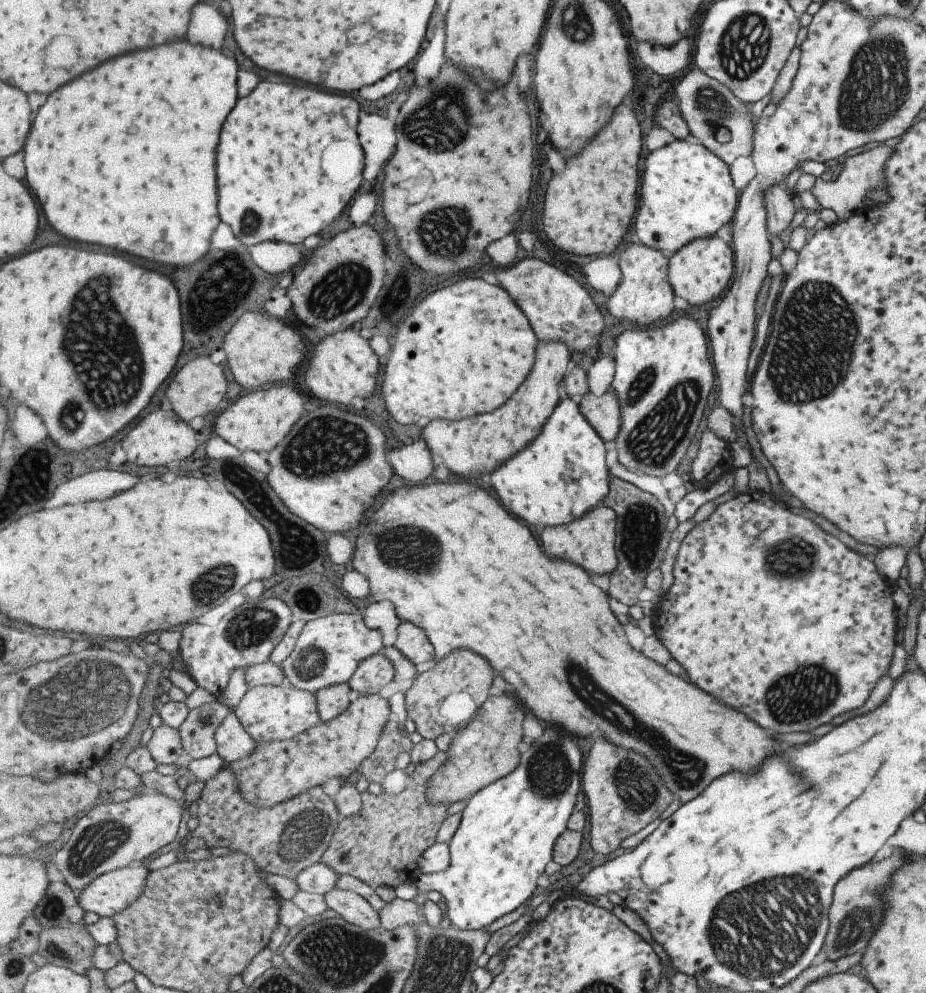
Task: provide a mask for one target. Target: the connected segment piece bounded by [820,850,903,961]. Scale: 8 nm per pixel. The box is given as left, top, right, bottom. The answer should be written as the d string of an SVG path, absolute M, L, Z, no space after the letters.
M895 850L889 858L875 862L875 864L867 864L863 868L857 868L837 882L837 886L834 886L835 890L833 890L833 902L827 910L829 924L820 948L827 961L836 961L863 950L869 936L881 922L881 914L883 914L883 904L877 900L875 890L885 886L889 882L889 874L895 868L899 868L901 864L903 864L903 852Z

